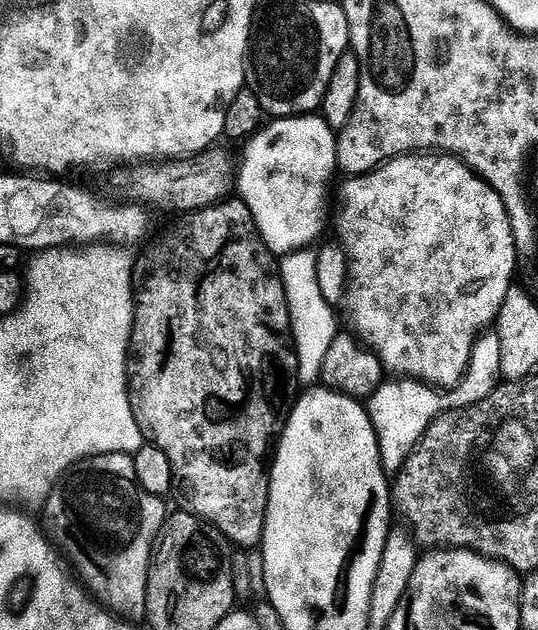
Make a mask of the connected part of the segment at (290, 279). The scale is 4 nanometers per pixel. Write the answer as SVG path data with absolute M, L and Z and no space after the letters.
M304 249L292 251L282 256L279 263L279 275L283 278L285 297L289 305L291 318L290 338L293 340L293 359L299 362L297 379L303 385L315 385L320 382L325 353L333 343L335 336L340 334L341 327L335 320L336 308L321 295L321 288L317 285L317 255L314 250Z

